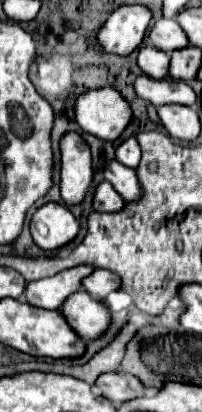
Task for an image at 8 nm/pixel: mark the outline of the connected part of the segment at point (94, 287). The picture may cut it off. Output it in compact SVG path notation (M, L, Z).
M94 270L88 278L84 278L84 282L82 282L82 288L90 294L90 296L94 296L94 298L98 298L98 300L104 300L110 292L114 292L114 290L118 290L120 288L120 280L118 280L118 274L114 274L114 272L110 272L110 270Z

